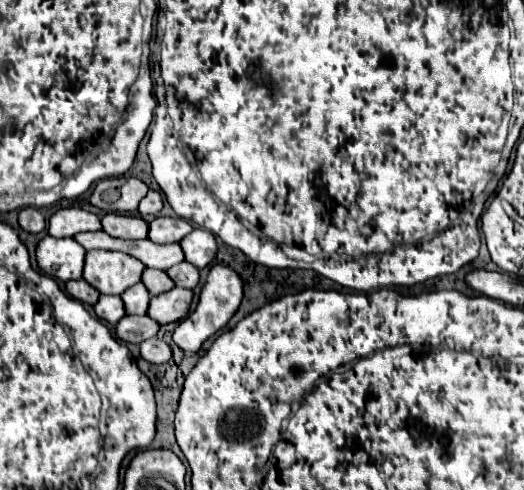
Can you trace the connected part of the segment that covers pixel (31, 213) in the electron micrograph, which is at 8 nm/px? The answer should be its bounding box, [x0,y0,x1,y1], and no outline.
[18,207,46,233]

